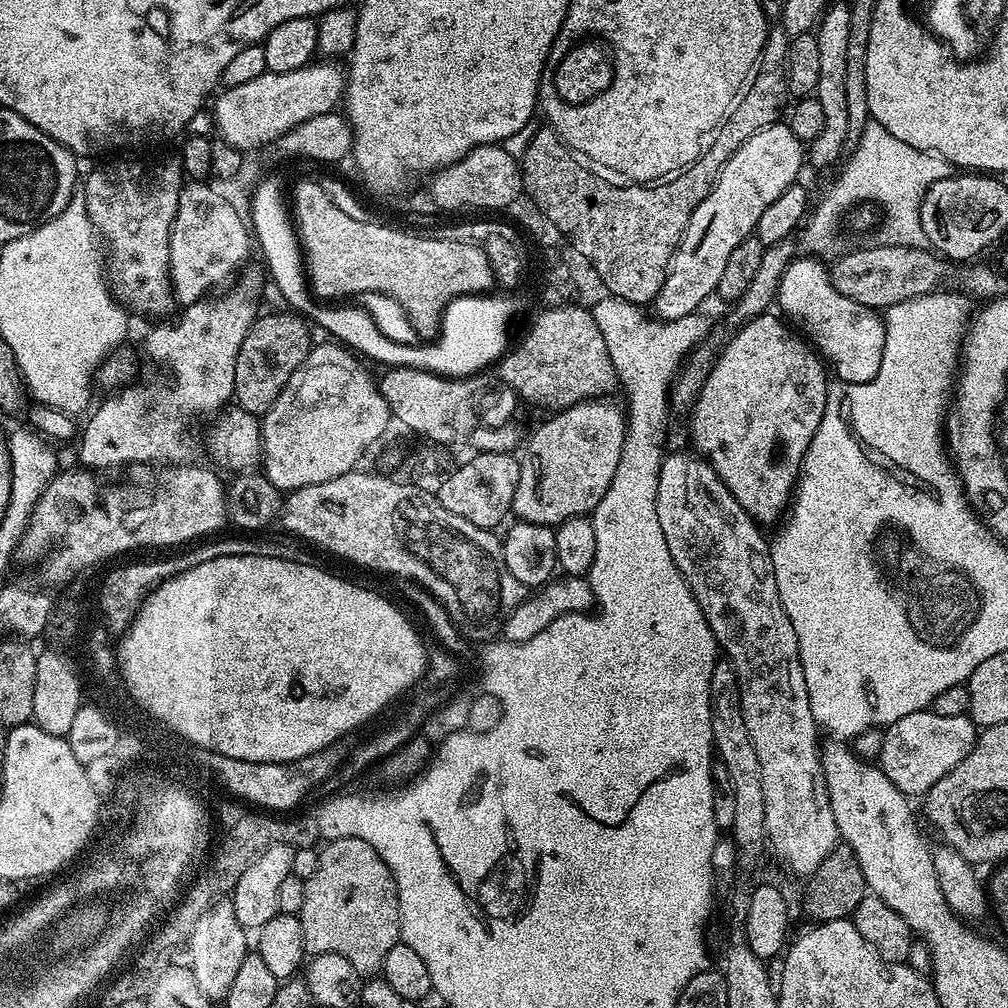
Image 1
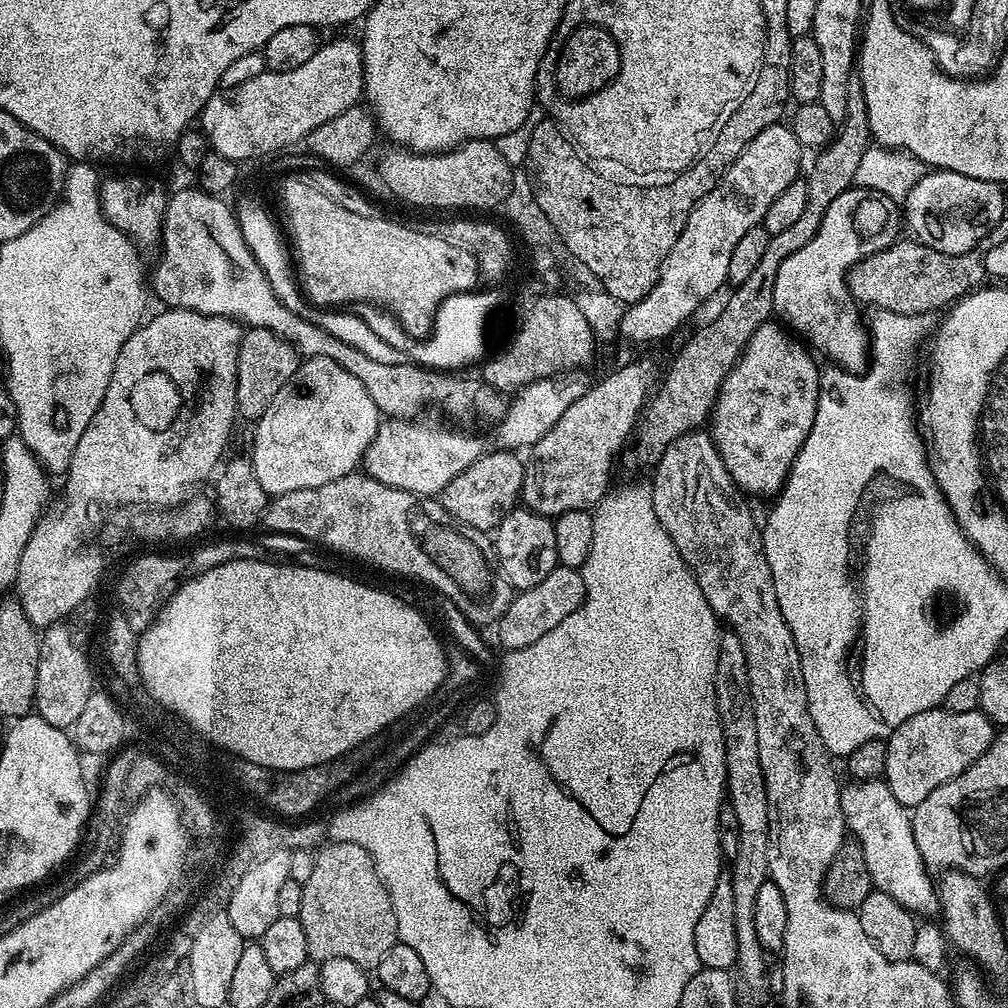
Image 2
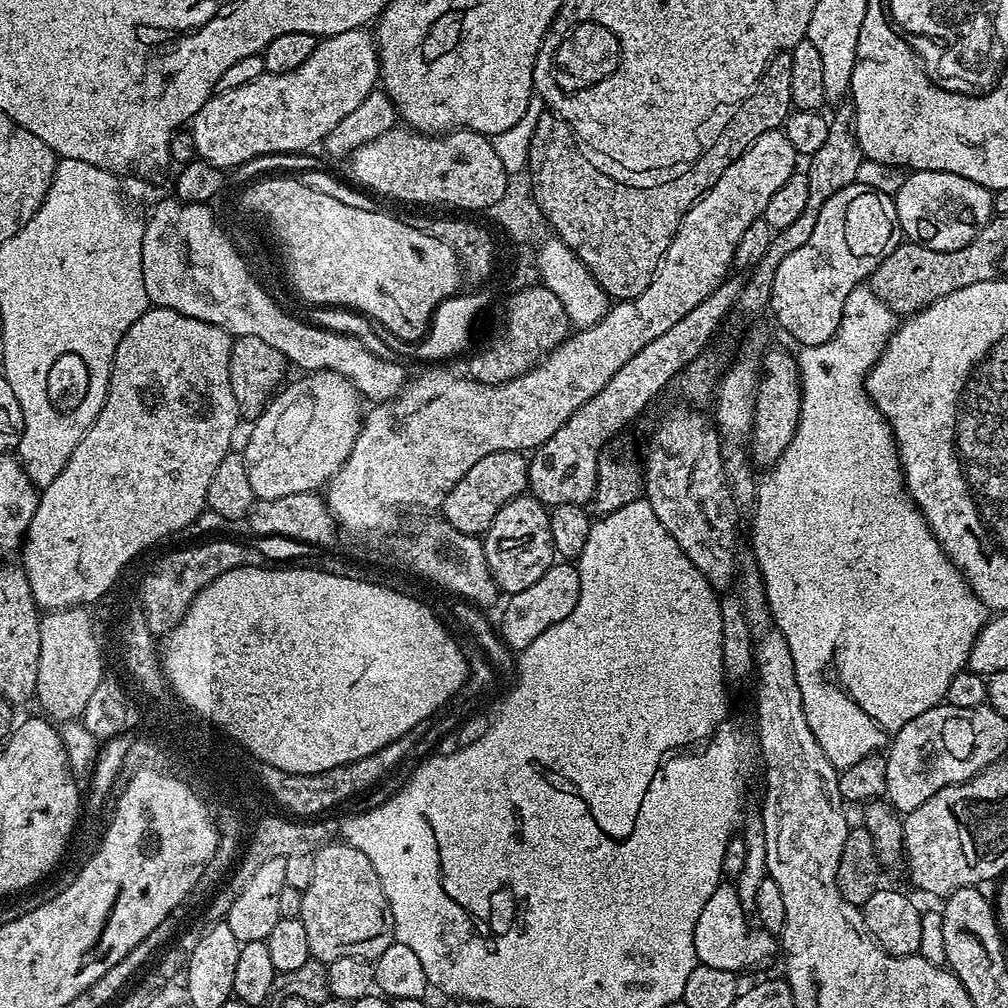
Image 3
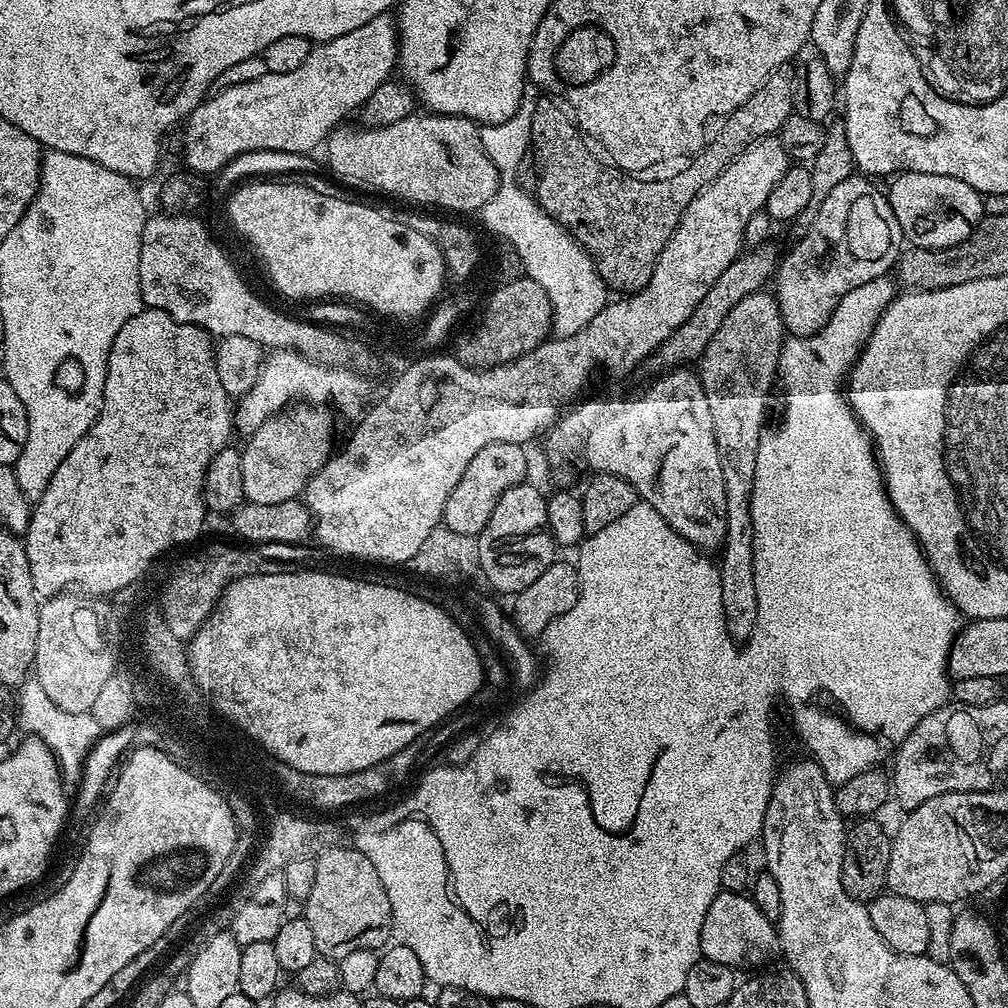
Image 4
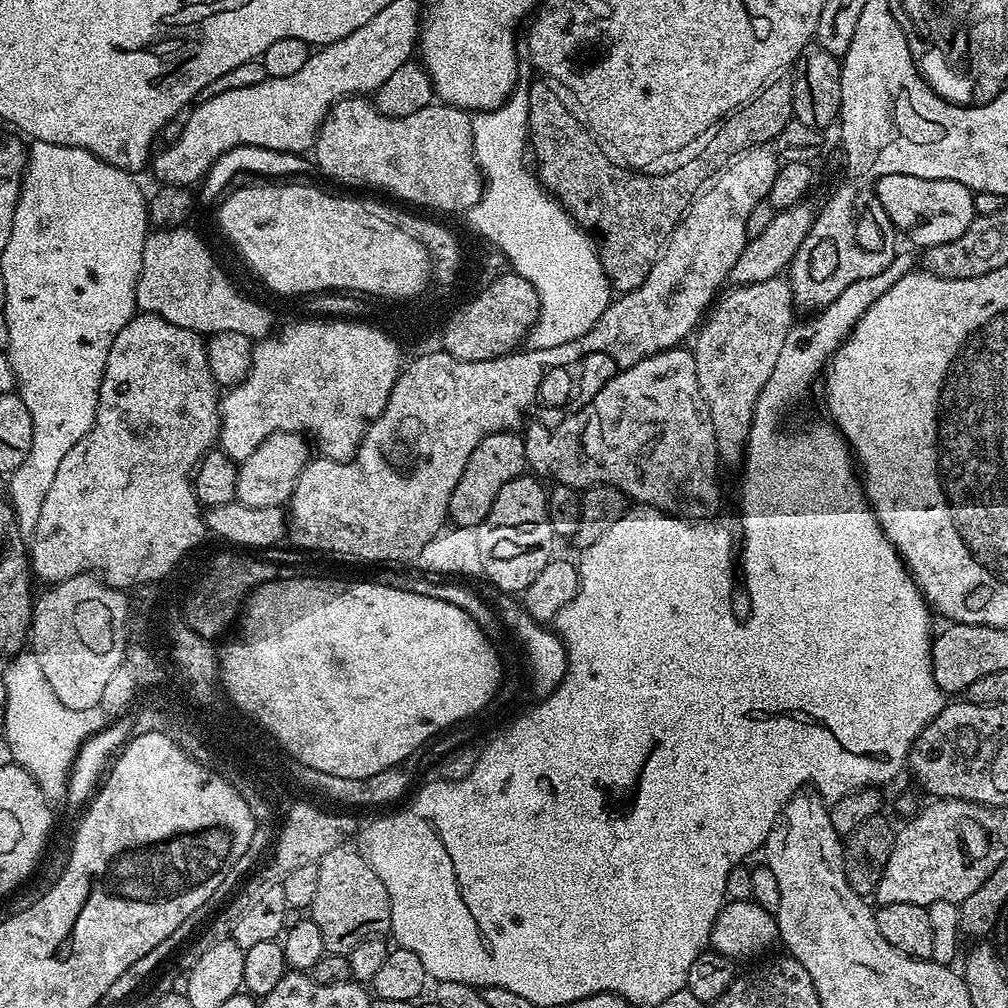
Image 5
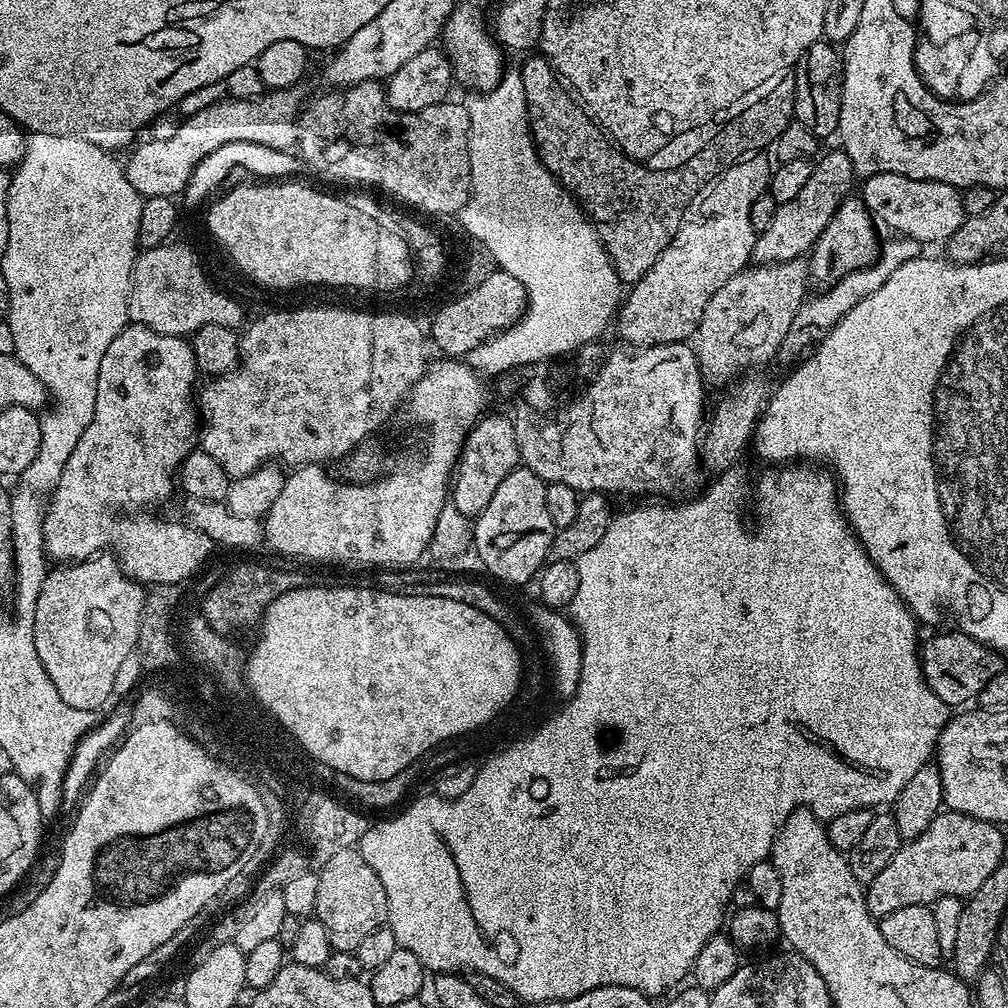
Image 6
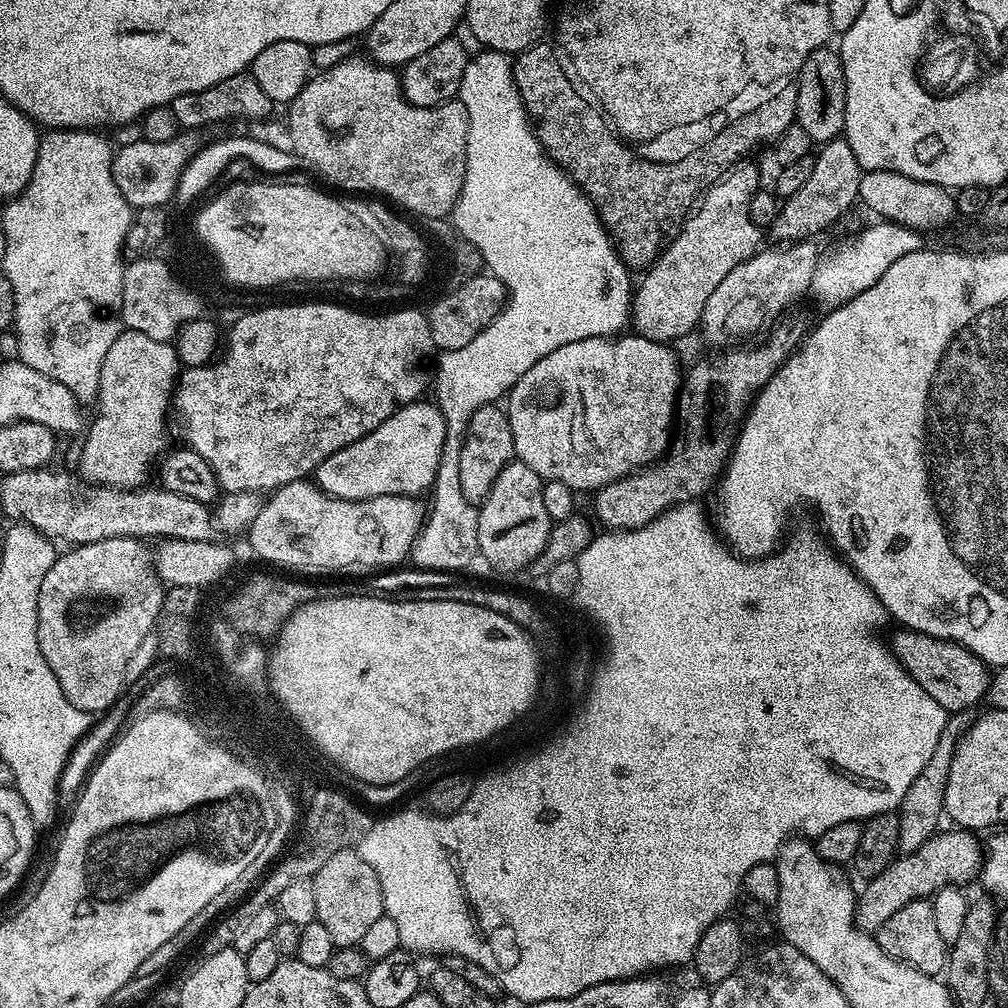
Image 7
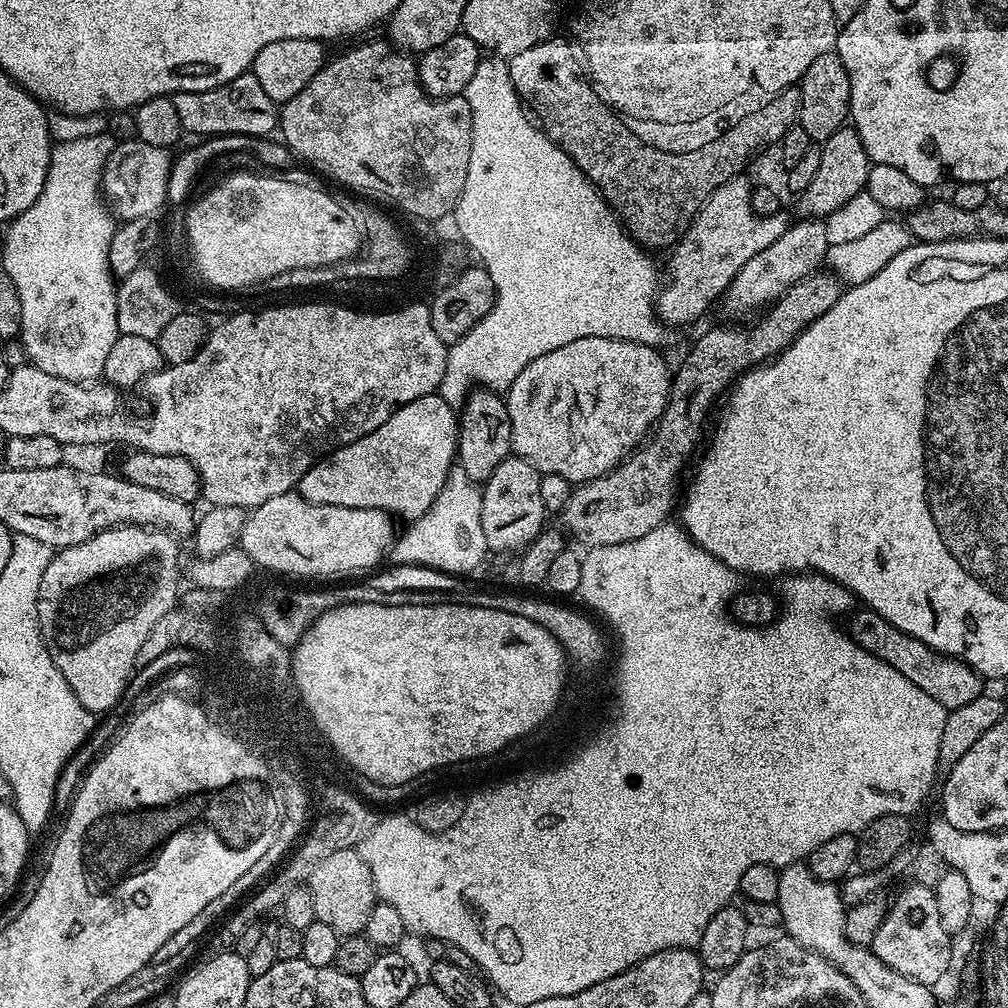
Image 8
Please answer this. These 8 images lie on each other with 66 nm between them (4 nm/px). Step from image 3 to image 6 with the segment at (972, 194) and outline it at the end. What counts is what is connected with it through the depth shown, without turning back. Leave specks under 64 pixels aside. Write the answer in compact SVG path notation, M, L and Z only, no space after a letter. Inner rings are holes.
M874 174L863 181L862 199L872 216L882 225L893 228L893 233L901 237L917 240L921 246L946 242L964 225L966 219L962 210L961 189L949 184L947 180L919 180L902 174Z

